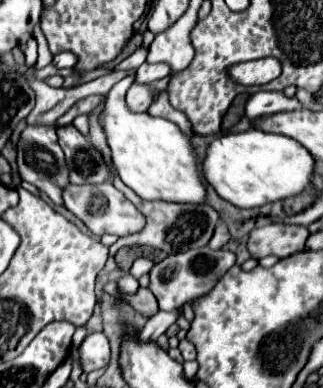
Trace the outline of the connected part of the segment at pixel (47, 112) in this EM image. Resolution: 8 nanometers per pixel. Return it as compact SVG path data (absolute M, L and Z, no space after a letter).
M29 69L24 75L26 75L28 85L36 93L36 105L26 121L30 125L52 125L54 127L56 117L62 117L76 101L80 101L88 95L106 95L108 89L112 89L112 85L116 81L120 81L132 73L134 71L110 71L94 81L82 83L82 85L76 85L70 89L54 89L42 81L36 81L33 69Z

